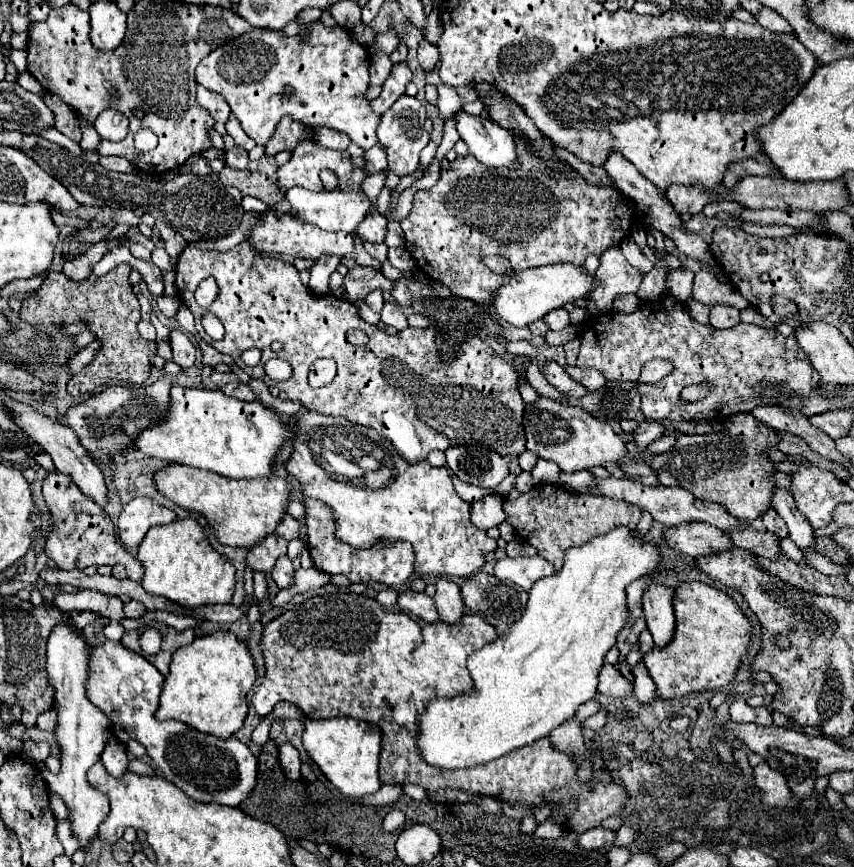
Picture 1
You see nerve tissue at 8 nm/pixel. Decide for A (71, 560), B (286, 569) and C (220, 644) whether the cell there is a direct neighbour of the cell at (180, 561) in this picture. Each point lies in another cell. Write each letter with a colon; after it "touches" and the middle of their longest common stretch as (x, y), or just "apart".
A: touches (141, 566)
B: apart
C: apart

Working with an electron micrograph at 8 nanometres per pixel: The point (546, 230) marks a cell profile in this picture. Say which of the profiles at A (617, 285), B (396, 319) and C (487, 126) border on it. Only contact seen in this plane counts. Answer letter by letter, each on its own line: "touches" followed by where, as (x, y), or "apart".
A: touches (608, 248)
B: apart
C: touches (499, 166)

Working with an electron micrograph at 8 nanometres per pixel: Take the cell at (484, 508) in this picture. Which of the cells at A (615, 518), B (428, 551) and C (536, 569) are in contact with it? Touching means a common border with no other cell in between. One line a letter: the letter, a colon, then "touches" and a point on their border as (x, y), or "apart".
A: touches (504, 510)
B: touches (472, 522)
C: apart

